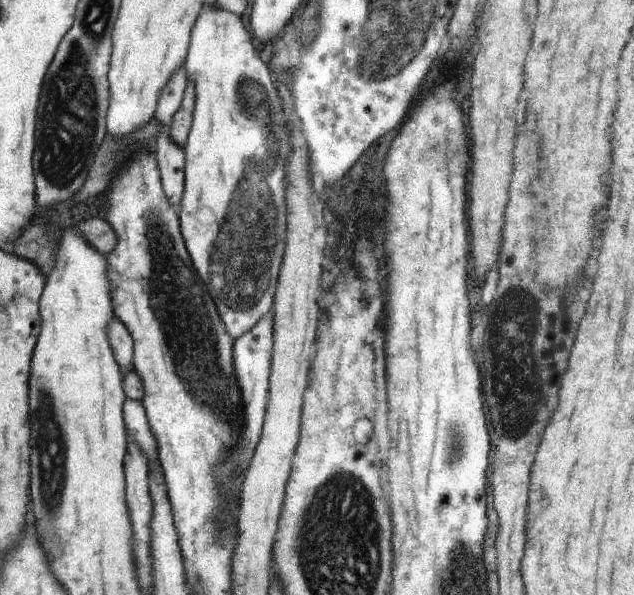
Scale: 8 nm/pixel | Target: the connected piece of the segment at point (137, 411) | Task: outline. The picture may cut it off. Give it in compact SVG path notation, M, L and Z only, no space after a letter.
M126 399L122 410L129 437L139 445L139 449L145 453L148 461L155 461L155 457L158 457L157 441L151 433L143 403L139 400Z

